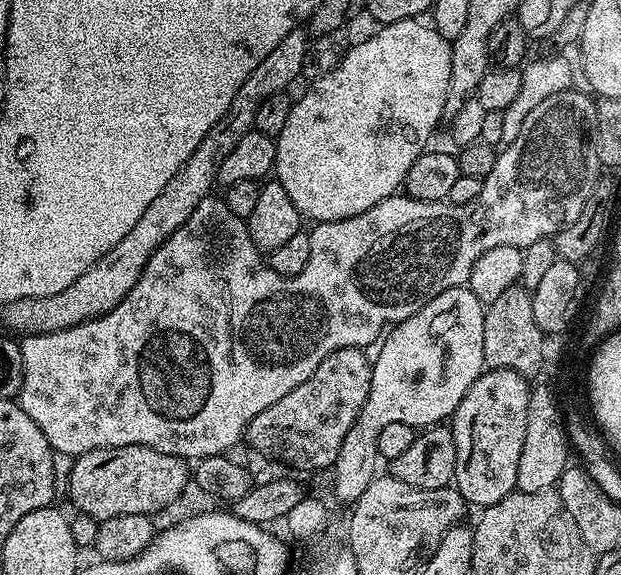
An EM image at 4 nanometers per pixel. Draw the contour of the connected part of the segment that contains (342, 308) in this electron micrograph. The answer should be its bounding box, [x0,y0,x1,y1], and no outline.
[17,88,604,460]

